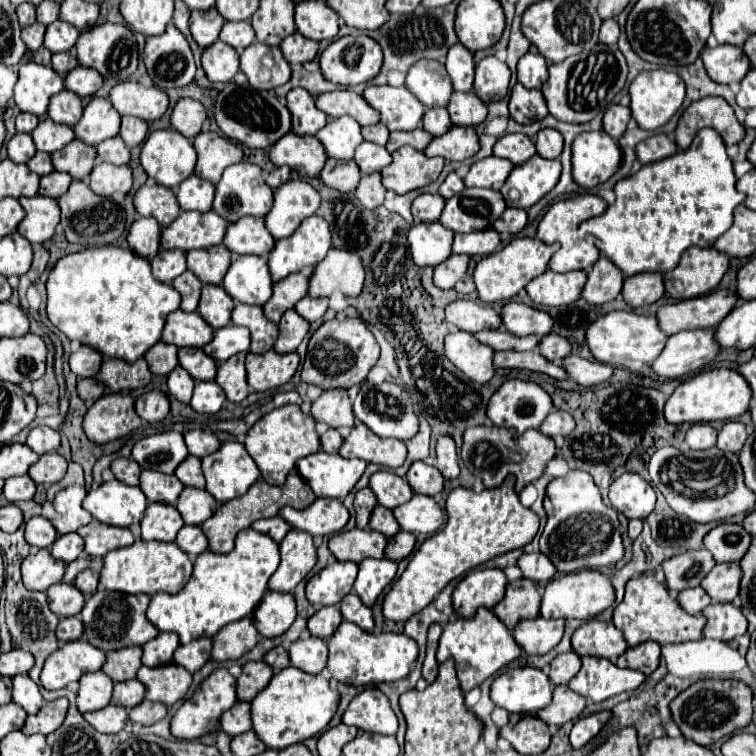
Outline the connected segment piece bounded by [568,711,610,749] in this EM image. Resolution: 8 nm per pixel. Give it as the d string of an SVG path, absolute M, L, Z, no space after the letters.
M598 711L598 713L594 713L594 715L588 715L588 717L578 719L578 721L572 725L570 735L568 735L572 749L580 749L582 745L586 745L586 743L602 729L602 725L604 725L608 719L610 719L610 711Z

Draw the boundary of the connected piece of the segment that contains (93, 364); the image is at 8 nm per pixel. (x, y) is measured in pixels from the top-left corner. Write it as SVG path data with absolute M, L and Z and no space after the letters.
M82 345L76 353L70 355L70 369L80 379L96 377L96 373L100 371L100 365L102 365L102 355L88 345Z

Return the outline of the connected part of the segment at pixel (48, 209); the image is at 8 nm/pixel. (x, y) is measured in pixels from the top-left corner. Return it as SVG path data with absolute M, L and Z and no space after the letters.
M42 195L20 197L18 201L26 211L26 217L18 225L18 233L32 245L42 245L54 235L54 227L60 223L58 201Z

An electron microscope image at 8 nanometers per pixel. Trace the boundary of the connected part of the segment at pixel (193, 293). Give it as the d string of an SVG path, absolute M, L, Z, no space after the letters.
M186 271L186 273L182 273L180 277L176 277L174 281L172 281L172 285L174 285L174 289L182 295L182 305L180 305L180 309L182 311L196 311L196 307L198 307L198 301L200 301L200 289L202 289L202 283L200 283L200 279L192 273L192 271Z

